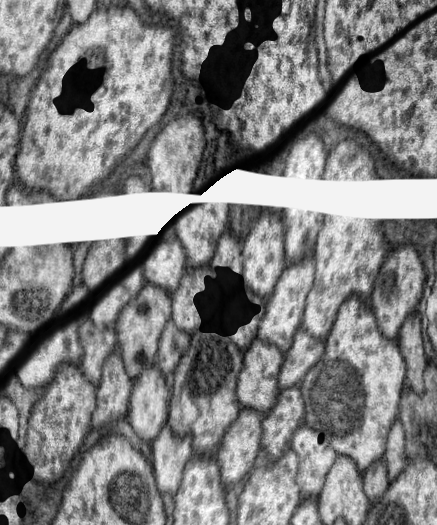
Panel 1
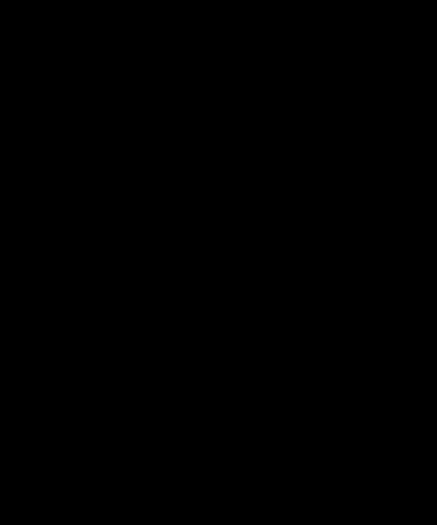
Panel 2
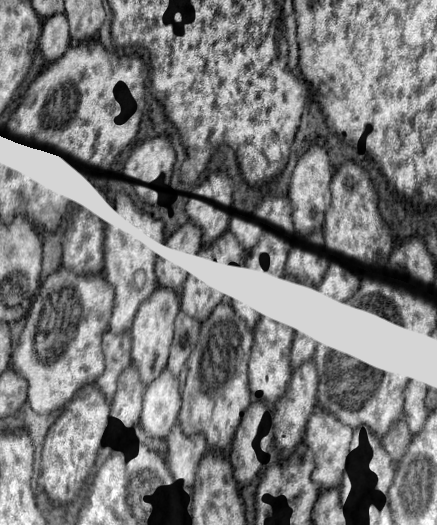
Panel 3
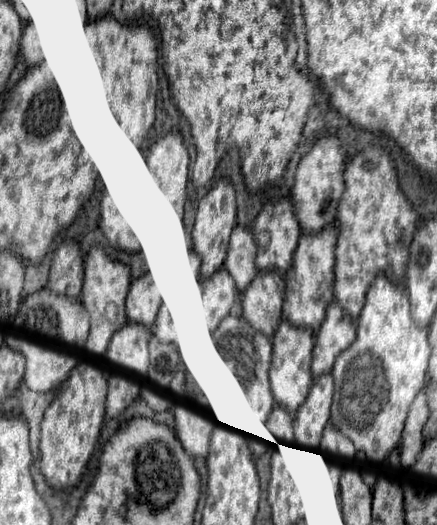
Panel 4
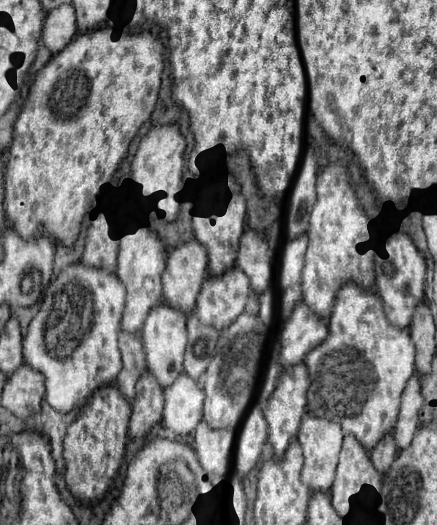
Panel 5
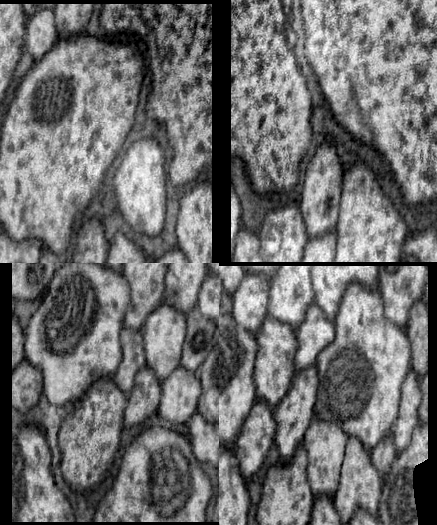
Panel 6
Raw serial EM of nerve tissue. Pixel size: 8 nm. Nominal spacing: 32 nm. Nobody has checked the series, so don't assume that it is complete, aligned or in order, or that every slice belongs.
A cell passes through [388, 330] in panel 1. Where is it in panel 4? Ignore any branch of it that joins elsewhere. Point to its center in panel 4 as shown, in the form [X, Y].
[433, 256]

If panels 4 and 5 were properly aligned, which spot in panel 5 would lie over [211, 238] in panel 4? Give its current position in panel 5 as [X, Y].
[216, 231]

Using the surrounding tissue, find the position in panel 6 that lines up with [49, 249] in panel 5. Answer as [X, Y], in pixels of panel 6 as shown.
[36, 250]

